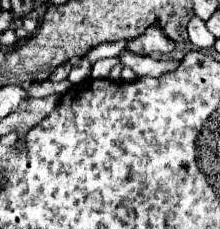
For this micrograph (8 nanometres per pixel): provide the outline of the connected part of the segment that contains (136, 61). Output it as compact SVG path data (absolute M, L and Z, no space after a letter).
M123 49L117 57L119 57L123 67L133 69L135 75L139 75L139 77L143 77L143 75L147 75L147 77L159 77L163 73L173 71L179 65L177 61L155 61L151 57L141 57L137 53L131 53L129 49Z

